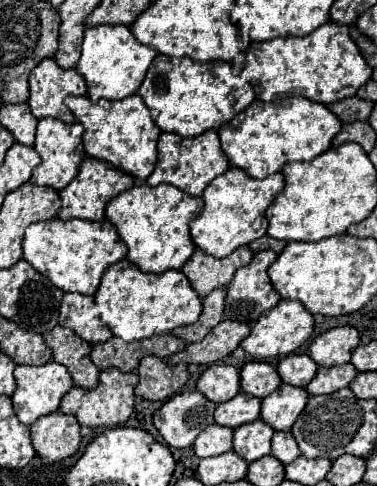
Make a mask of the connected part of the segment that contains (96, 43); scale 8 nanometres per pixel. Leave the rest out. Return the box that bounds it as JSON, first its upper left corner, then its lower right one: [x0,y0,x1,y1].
[75,24,157,102]

